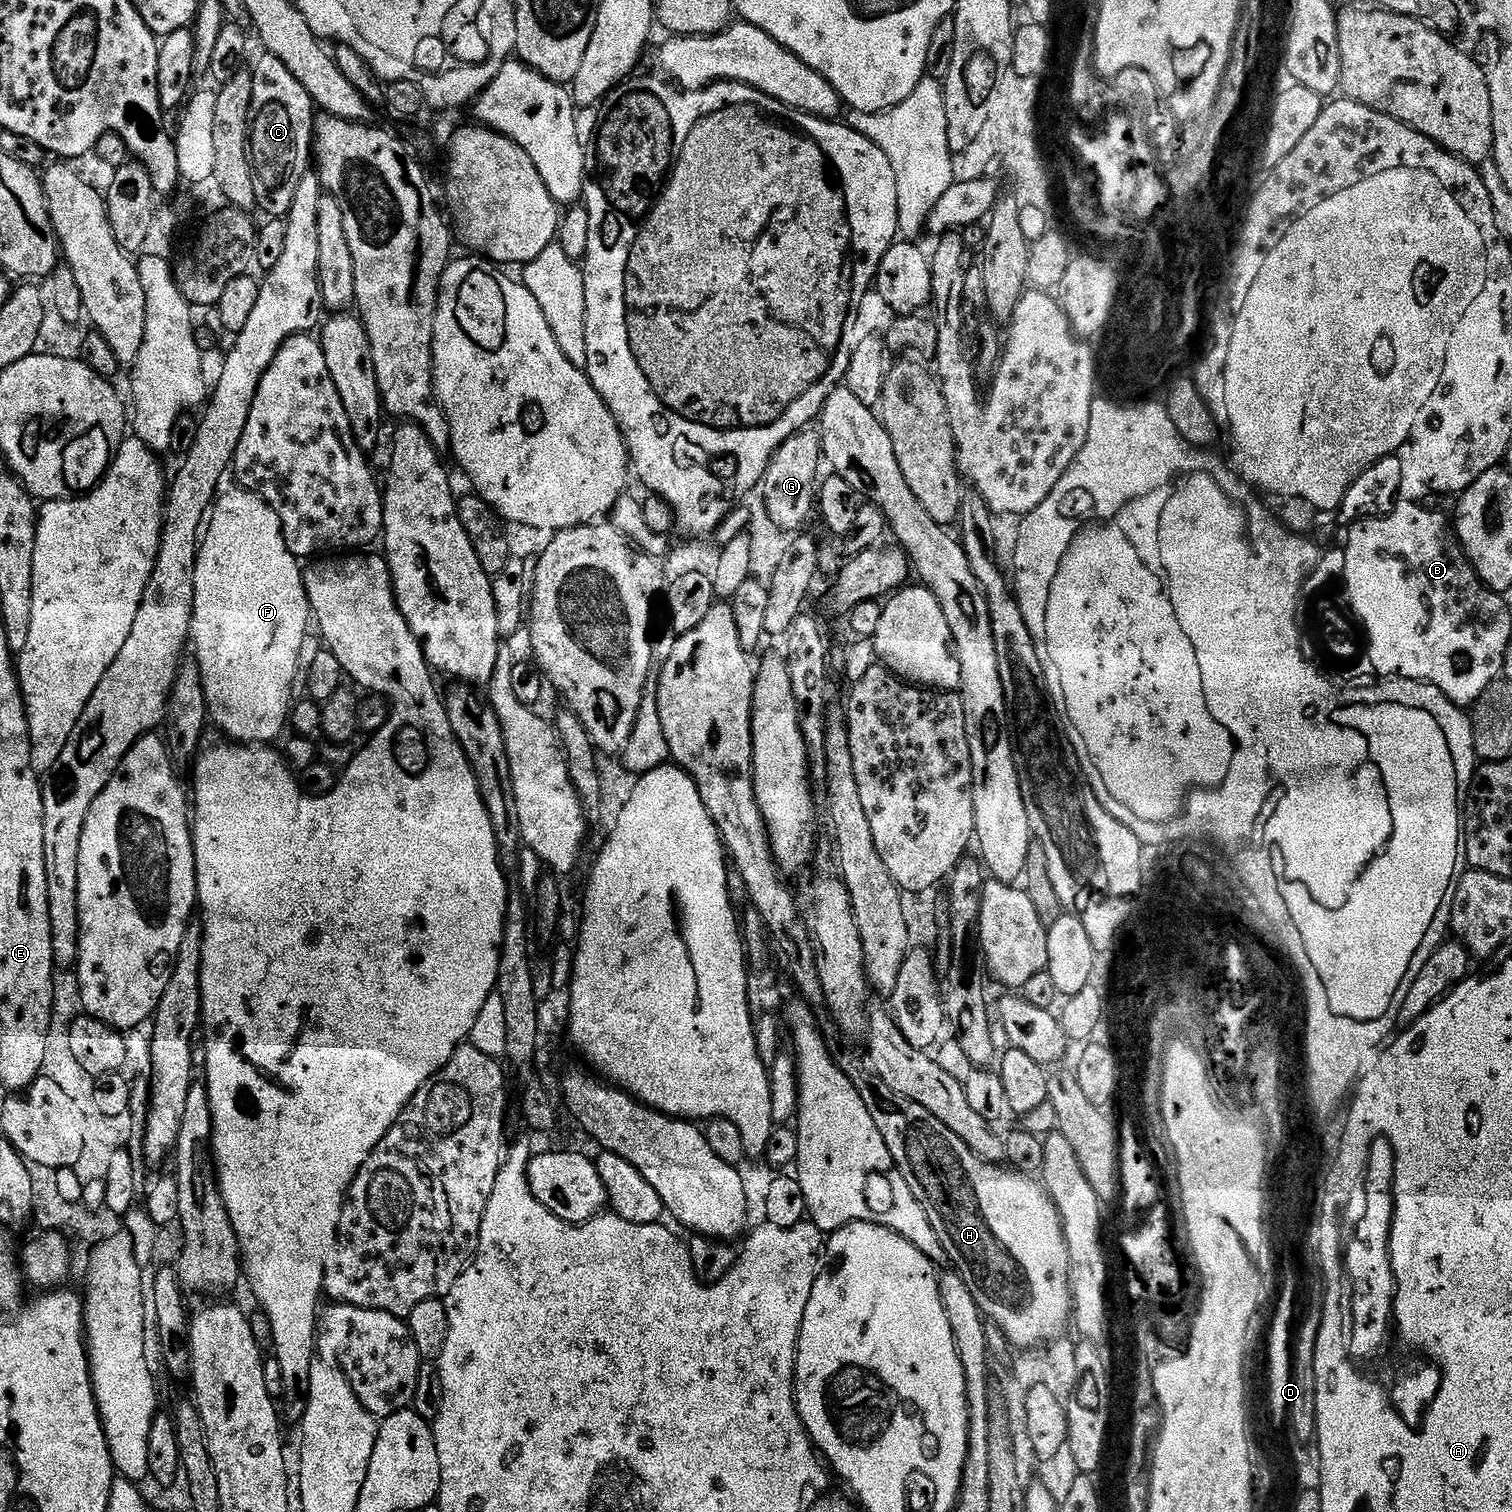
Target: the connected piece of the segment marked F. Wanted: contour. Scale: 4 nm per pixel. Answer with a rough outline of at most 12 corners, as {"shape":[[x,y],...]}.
{"shape":[[210,509],[191,647],[213,725],[283,734],[309,635],[275,510]]}

